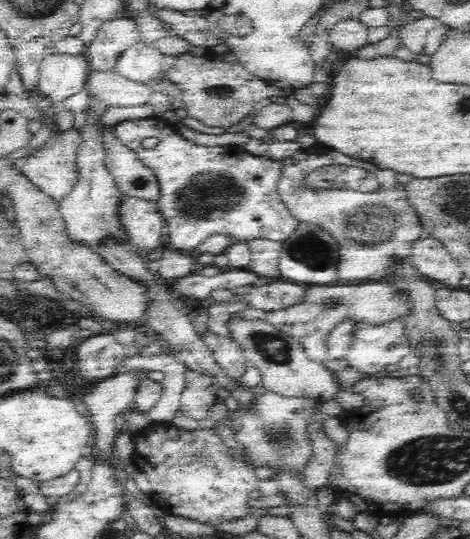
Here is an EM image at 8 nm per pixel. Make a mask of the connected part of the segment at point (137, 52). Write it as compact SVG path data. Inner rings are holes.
M138 42L118 56L115 70L136 83L146 84L160 75L162 57L164 55L152 45Z

